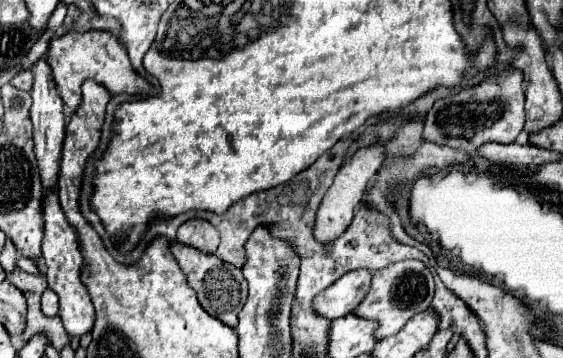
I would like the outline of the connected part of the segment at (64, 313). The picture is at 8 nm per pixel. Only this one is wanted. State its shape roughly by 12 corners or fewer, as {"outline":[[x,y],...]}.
{"outline":[[56,192],[44,202],[42,256],[68,336],[94,328],[84,256]]}

